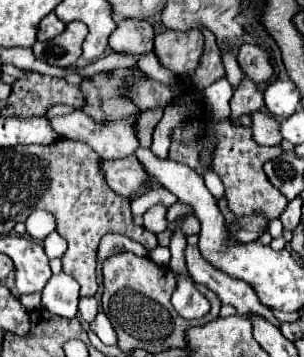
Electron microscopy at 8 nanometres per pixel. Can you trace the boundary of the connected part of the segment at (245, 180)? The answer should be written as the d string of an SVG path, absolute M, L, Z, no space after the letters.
M224 121L214 125L216 131L216 141L218 149L214 151L212 159L212 169L220 175L224 189L226 189L226 199L228 207L236 217L246 217L252 213L262 213L268 219L280 217L284 207L288 205L288 199L268 181L262 165L282 153L282 147L262 147L252 139L252 131L244 127L234 127L232 121Z

